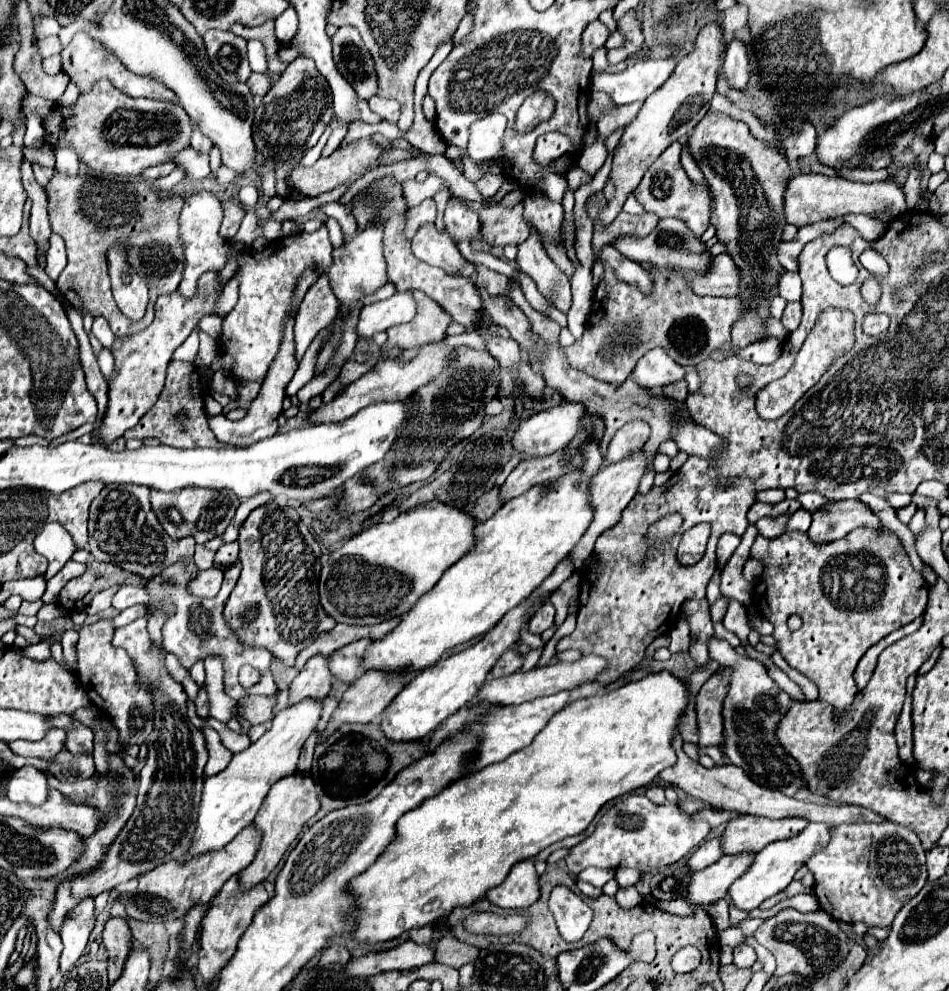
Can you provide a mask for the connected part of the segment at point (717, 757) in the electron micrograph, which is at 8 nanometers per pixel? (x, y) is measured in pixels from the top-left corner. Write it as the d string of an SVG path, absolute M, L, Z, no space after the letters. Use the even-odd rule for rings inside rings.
M697 745L698 750L699 750L699 754L703 755L703 754L707 754L710 755L710 757L712 757L712 759L714 759L714 763L716 763L716 765L726 765L726 763L728 763L728 759L726 759L726 757L724 757L724 753L722 753L722 751L720 751L720 749L718 749L718 747L700 747L700 745Z

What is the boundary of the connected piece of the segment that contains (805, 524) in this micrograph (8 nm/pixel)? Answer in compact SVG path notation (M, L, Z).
M800 508L790 518L790 521L788 522L787 531L797 530L807 532L811 525L811 522L811 514L804 508Z

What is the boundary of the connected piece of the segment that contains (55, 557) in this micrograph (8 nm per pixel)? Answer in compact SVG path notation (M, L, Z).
M48 523L40 531L40 535L34 539L34 549L48 559L48 569L44 575L46 581L52 579L76 551L72 537L58 523Z

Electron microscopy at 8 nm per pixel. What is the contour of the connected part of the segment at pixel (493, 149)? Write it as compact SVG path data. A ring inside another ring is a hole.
M490 113L474 123L466 149L448 145L444 155L448 159L462 159L466 155L476 163L484 159L494 159L502 149L502 136L506 127L507 119L502 113Z

